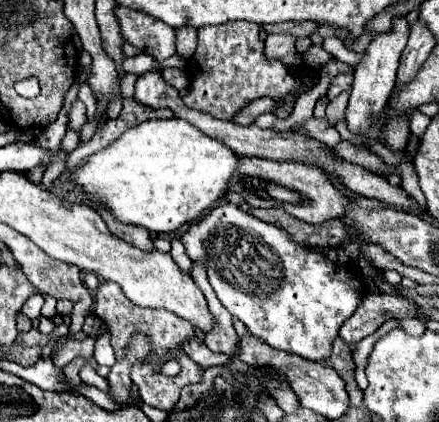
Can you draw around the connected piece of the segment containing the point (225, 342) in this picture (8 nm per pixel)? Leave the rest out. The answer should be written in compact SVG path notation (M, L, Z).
M193 264L191 278L203 292L203 296L207 300L207 308L215 318L215 326L205 334L205 344L213 352L225 352L225 354L233 356L235 348L237 348L237 340L239 340L239 336L233 330L233 316L227 314L227 310L223 310L223 304L215 298L215 292L211 290L211 284L207 282L207 272L203 270L203 266Z

